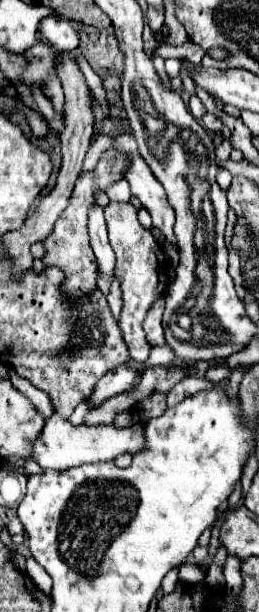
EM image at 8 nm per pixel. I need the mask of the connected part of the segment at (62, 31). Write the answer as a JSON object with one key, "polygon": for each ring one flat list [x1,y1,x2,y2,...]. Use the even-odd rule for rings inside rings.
{"polygon":[[45,16,39,24,39,34,47,38,49,44,59,52,75,50,79,46,75,28,71,26,69,20,63,20,61,16]]}

